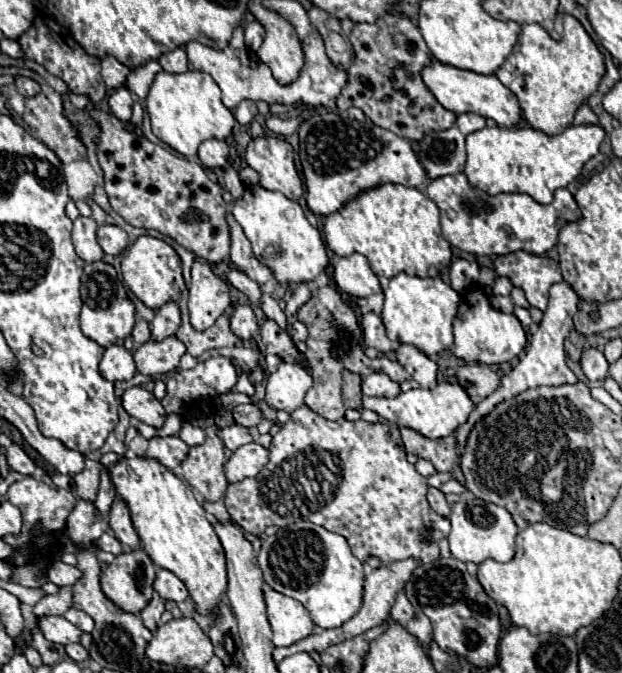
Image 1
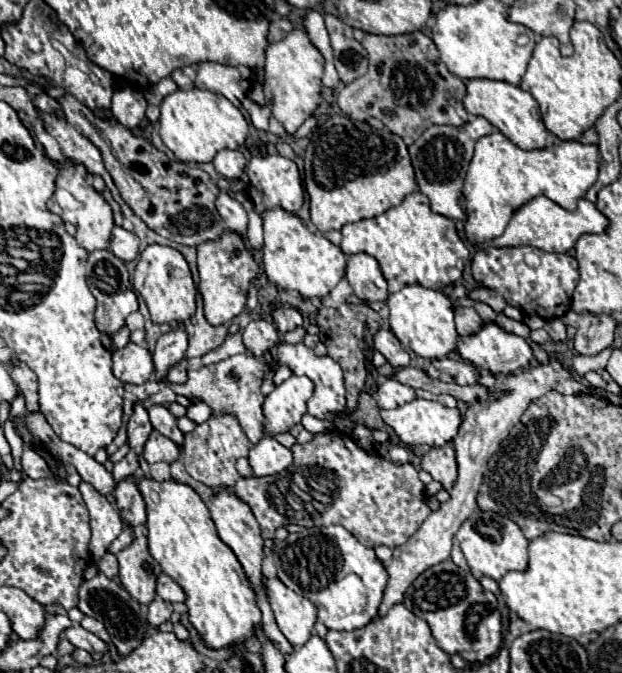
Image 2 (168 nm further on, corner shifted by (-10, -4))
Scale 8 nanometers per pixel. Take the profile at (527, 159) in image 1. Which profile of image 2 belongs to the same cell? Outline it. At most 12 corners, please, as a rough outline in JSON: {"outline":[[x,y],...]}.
{"outline":[[477,140],[463,184],[465,238],[501,236],[523,204],[565,210],[595,184],[597,146],[521,150]]}

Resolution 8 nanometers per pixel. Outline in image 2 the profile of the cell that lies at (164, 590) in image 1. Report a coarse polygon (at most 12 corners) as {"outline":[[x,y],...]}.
{"outline":[[167,576],[157,578],[157,594],[167,602],[183,602],[185,592]]}

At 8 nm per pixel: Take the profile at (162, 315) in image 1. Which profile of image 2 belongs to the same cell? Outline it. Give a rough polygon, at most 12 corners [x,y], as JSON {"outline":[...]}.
{"outline":[[185,330],[163,334],[155,346],[155,380],[167,380],[167,370],[183,360]]}

